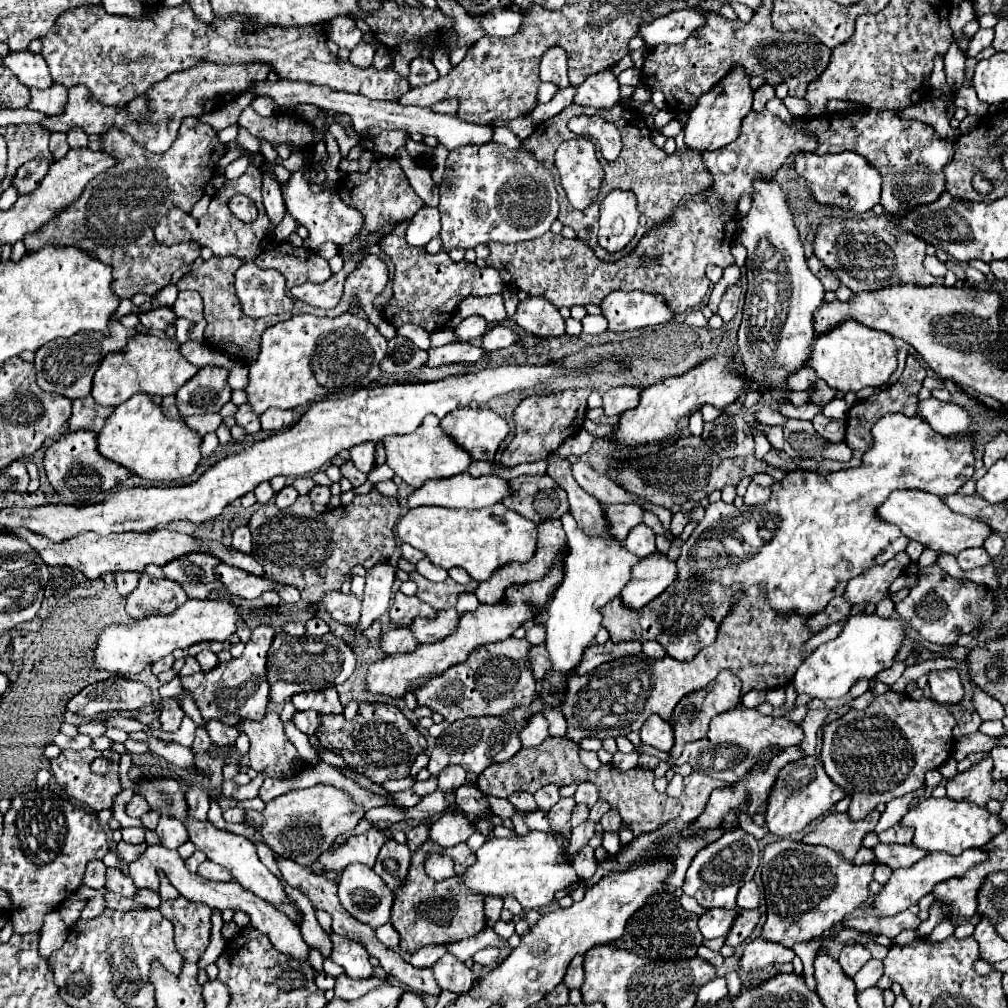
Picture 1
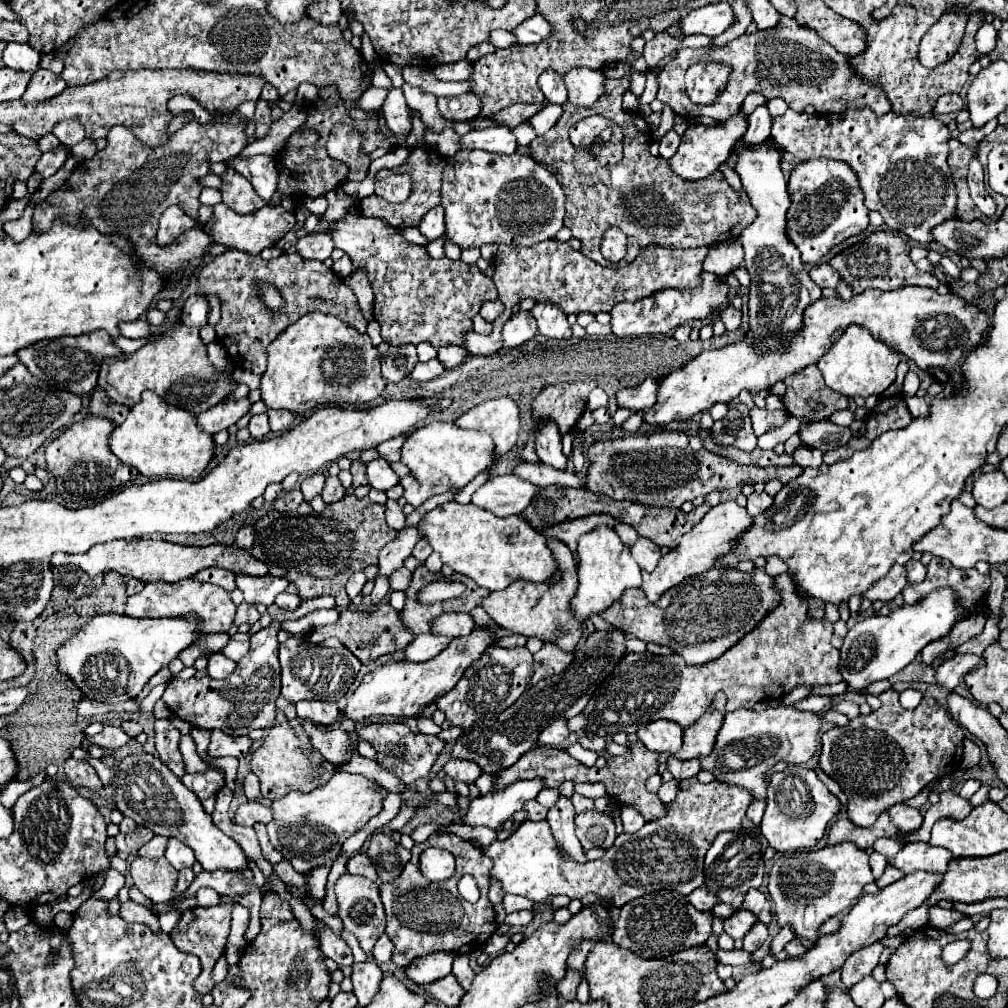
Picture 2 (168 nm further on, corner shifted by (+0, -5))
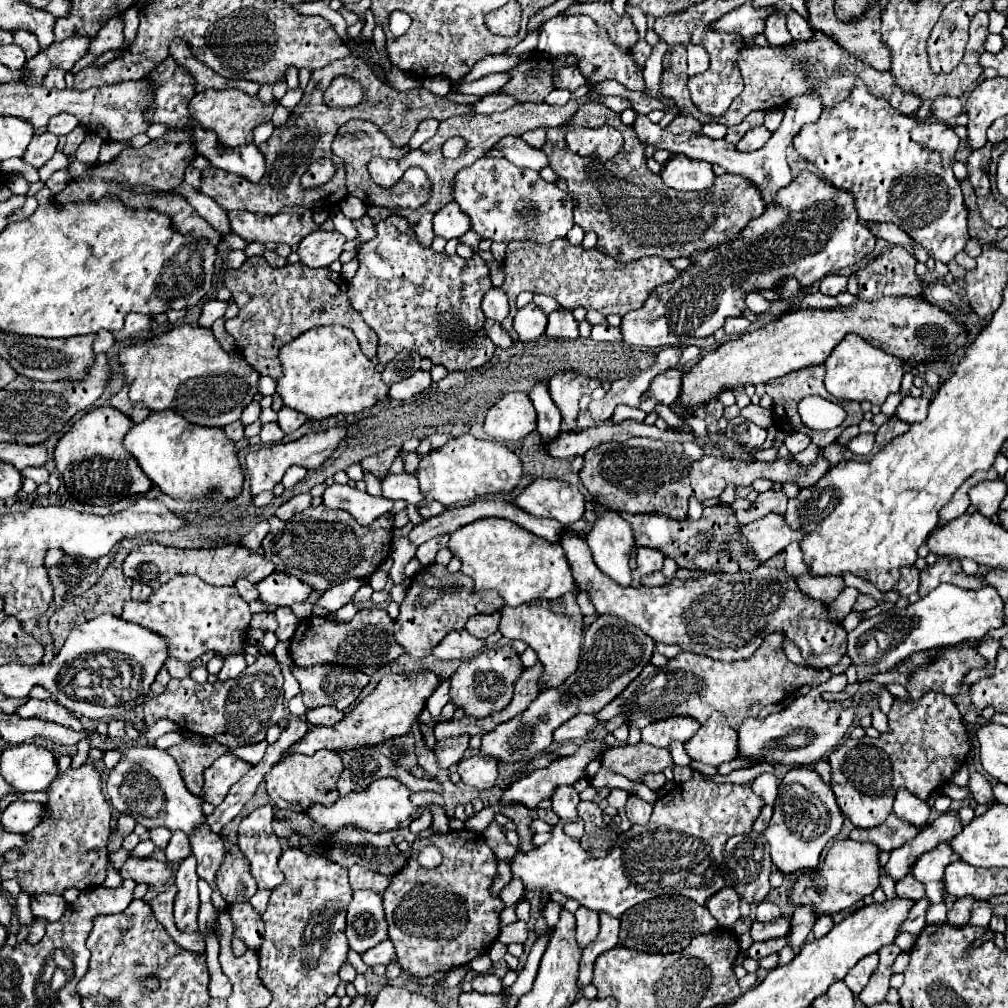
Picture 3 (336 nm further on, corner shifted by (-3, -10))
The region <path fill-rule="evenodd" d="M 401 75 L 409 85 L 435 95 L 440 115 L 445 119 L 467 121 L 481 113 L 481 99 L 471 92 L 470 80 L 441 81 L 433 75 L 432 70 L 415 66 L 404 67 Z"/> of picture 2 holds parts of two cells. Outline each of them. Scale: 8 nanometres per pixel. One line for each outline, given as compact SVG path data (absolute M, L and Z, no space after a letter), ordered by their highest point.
M406 66L402 69L401 75L404 81L413 87L431 93L435 97L456 97L471 92L470 80L459 82L445 82L437 79L432 70L425 70L415 66Z
M473 92L464 93L456 97L441 97L437 99L440 115L450 121L467 121L475 119L481 113L480 96Z

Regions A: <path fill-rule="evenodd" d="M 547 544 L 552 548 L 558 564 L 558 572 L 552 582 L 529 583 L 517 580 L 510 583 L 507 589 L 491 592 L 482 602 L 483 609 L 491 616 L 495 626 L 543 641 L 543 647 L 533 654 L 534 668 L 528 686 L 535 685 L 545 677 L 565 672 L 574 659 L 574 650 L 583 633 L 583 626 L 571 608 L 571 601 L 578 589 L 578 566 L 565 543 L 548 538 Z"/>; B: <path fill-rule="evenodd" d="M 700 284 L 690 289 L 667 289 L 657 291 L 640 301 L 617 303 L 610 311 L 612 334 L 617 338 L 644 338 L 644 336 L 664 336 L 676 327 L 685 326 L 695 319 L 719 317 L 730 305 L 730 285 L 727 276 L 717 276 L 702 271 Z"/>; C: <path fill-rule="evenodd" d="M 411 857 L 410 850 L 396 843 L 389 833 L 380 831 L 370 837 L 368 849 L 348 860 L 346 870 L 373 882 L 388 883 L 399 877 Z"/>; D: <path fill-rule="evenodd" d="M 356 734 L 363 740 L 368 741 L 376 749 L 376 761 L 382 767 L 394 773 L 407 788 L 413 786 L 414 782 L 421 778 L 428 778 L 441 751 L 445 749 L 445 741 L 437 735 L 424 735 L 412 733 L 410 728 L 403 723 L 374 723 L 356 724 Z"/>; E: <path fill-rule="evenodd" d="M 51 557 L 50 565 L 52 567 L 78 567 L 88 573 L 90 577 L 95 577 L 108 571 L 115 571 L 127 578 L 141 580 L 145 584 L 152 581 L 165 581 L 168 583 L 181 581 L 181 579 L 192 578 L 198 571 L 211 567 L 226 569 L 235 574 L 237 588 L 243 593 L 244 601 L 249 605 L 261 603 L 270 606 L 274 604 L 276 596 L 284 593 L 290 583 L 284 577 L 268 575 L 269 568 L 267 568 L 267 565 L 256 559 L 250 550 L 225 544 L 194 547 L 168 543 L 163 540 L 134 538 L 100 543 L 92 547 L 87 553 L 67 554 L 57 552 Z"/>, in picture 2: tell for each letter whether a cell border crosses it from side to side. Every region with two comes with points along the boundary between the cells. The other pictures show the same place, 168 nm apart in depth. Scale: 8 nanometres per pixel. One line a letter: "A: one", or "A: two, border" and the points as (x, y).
A: two, border (543, 643), (552, 642), (562, 650), (573, 652)
B: one
C: two, border (365, 849), (366, 857), (376, 871), (378, 881)
D: one
E: two, border (267, 574), (255, 576), (239, 573), (236, 576)

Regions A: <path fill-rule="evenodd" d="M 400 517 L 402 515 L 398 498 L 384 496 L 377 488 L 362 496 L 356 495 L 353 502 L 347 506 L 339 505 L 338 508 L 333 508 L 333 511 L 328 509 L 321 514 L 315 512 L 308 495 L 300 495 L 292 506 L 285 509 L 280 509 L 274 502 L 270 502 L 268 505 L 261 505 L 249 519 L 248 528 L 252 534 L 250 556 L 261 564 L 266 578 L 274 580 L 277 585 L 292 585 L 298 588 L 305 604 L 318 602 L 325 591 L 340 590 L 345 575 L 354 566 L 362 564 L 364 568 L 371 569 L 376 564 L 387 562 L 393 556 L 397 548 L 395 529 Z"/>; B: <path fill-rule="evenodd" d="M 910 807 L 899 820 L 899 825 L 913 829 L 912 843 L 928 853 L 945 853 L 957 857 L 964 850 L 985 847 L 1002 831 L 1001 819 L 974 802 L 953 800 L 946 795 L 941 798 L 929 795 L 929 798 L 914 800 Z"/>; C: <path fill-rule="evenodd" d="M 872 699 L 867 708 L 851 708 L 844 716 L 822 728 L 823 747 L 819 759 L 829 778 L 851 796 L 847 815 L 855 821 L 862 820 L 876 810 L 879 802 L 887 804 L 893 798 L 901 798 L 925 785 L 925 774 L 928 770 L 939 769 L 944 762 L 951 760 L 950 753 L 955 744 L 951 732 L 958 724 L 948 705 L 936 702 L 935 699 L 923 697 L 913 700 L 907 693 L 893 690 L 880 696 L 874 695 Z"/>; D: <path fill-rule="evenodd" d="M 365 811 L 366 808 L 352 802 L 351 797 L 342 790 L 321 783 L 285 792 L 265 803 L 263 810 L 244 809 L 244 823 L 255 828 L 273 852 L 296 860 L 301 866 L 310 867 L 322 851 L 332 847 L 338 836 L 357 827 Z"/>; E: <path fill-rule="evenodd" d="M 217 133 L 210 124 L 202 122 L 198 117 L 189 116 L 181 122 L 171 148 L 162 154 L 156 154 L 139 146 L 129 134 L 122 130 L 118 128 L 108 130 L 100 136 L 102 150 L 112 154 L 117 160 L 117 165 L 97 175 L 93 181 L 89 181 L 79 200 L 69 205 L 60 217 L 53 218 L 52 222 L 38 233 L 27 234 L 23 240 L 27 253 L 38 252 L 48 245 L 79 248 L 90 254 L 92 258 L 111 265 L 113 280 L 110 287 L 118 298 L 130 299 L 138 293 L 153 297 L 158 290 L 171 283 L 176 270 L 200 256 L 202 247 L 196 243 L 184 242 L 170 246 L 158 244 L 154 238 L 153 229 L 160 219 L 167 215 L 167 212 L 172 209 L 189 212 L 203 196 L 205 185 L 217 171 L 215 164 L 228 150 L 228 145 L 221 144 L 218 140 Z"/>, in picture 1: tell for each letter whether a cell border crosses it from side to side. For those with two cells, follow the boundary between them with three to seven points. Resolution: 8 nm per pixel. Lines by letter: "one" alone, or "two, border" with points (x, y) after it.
A: one
B: one
C: one
D: one
E: one

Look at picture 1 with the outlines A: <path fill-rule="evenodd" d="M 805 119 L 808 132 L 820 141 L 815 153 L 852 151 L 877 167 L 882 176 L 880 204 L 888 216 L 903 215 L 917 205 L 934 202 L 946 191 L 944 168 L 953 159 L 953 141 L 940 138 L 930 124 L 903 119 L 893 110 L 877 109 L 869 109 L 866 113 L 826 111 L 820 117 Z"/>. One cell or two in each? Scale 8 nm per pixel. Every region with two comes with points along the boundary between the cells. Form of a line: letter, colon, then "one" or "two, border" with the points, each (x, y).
A: one

